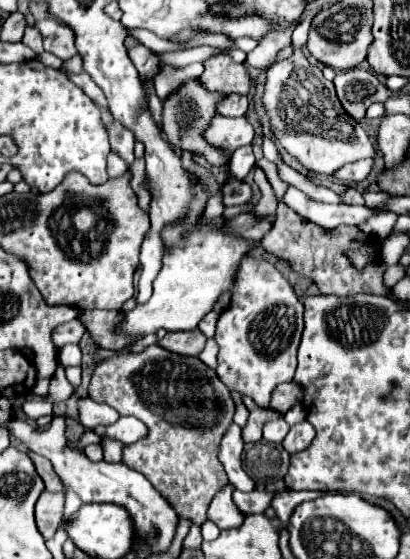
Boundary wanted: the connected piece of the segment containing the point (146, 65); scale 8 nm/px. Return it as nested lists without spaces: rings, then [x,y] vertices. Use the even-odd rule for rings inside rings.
[[[136,46],[136,48],[130,48],[128,50],[128,58],[132,60],[134,68],[138,70],[140,74],[140,82],[148,80],[148,78],[154,78],[160,70],[158,66],[158,58],[152,50],[148,50],[146,46]]]

